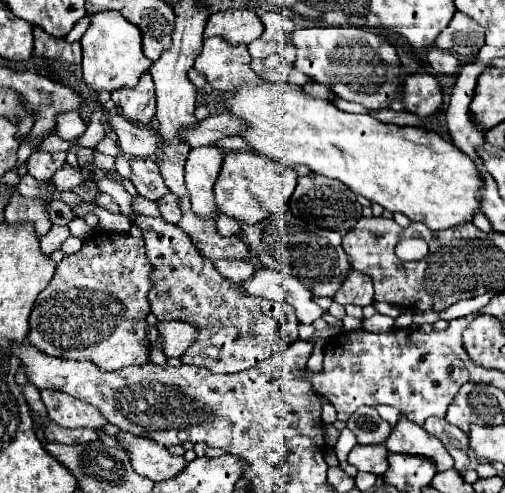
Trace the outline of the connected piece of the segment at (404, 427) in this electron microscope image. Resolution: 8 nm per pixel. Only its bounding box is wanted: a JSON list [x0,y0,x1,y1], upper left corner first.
[385,414,453,472]

